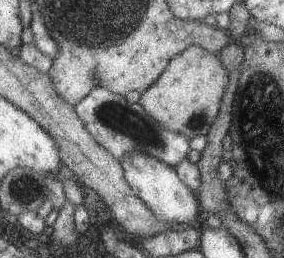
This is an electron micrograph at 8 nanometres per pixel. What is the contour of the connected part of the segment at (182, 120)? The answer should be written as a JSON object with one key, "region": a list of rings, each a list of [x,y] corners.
{"region":[[[189,46],[166,65],[164,72],[140,94],[138,104],[144,113],[158,121],[158,126],[173,133],[180,133],[188,140],[207,136],[210,125],[215,122],[220,101],[224,97],[228,77],[216,54],[206,52],[202,47]]]}

